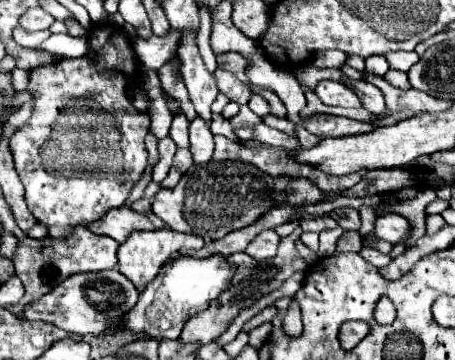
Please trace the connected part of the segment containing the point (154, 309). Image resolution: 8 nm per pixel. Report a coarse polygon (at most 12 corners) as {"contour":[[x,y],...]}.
{"contour":[[180,256],[120,330],[178,338],[230,286],[226,258]]}

